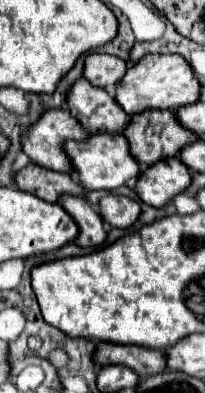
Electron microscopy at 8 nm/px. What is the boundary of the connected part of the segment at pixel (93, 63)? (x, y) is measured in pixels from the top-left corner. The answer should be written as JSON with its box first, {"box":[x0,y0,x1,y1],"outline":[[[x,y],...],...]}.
{"box":[84,54,126,88],"outline":[[[88,54],[84,60],[84,78],[90,84],[106,88],[120,82],[120,76],[126,72],[126,62],[110,54]]]}

